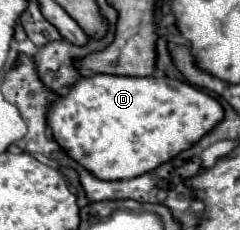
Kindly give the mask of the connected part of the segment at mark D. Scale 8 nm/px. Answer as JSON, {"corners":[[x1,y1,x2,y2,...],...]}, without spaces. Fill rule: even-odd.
{"corners":[[90,75,76,81,68,95,60,97,48,113,48,125,56,141,98,179,132,179,156,169,190,149,224,119,224,109,212,95,202,89,168,77,114,77]]}

